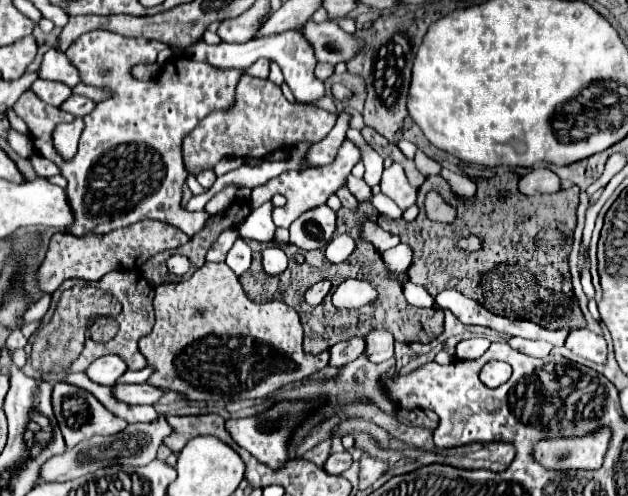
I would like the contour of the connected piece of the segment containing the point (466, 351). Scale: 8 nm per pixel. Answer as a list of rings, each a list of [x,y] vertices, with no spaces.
[[[465,339],[457,345],[457,357],[461,359],[477,359],[489,349],[491,341],[489,339]]]

